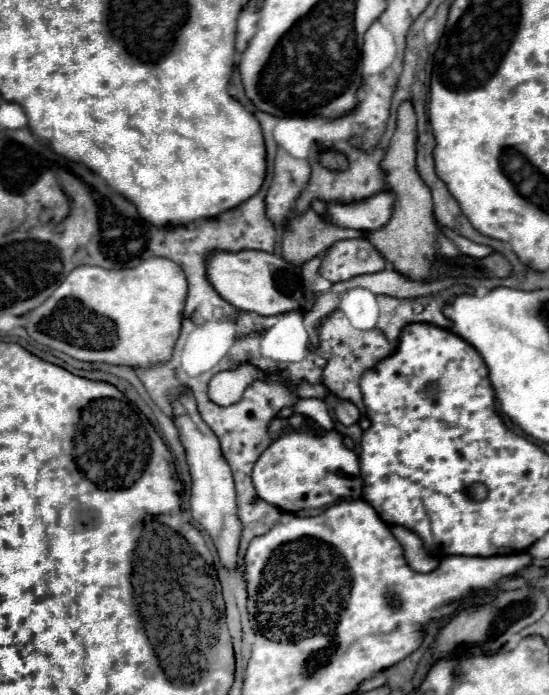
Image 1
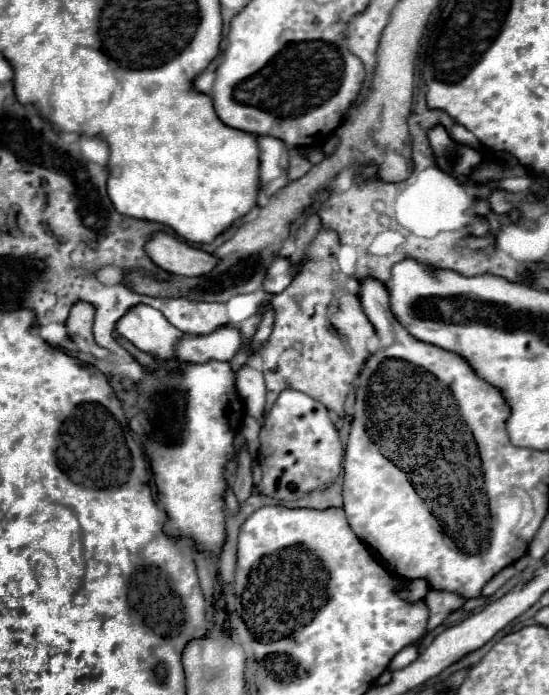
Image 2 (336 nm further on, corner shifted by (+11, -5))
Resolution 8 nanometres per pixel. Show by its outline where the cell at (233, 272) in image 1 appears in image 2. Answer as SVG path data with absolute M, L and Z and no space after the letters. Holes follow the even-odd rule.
M155 231L147 239L145 253L157 267L169 273L181 273L181 277L197 277L197 273L209 273L217 265L211 253L195 249L165 231Z

